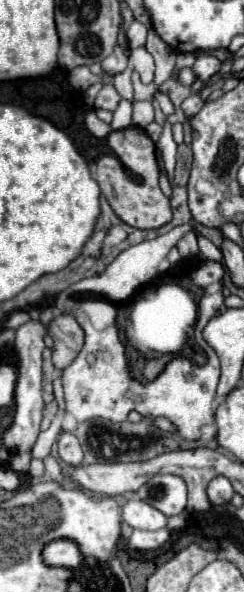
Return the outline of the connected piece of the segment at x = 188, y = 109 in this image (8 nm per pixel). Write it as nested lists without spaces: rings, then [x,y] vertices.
[[[198,93],[190,95],[190,97],[184,99],[184,103],[182,103],[182,109],[184,109],[184,113],[186,113],[188,119],[190,119],[192,115],[196,115],[202,107],[204,107],[204,99],[202,99]]]

